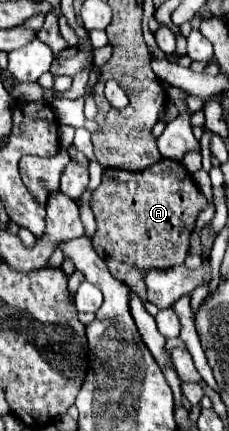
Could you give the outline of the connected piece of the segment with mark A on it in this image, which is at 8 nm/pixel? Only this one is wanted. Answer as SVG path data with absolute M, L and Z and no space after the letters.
M160 159L152 167L144 171L124 171L124 169L104 169L100 187L92 193L90 207L96 215L96 233L92 237L92 245L96 253L104 259L110 273L126 283L142 301L146 301L146 283L144 277L152 269L168 269L182 265L188 255L188 241L196 225L198 213L208 207L206 195L198 189L192 175L180 161Z

